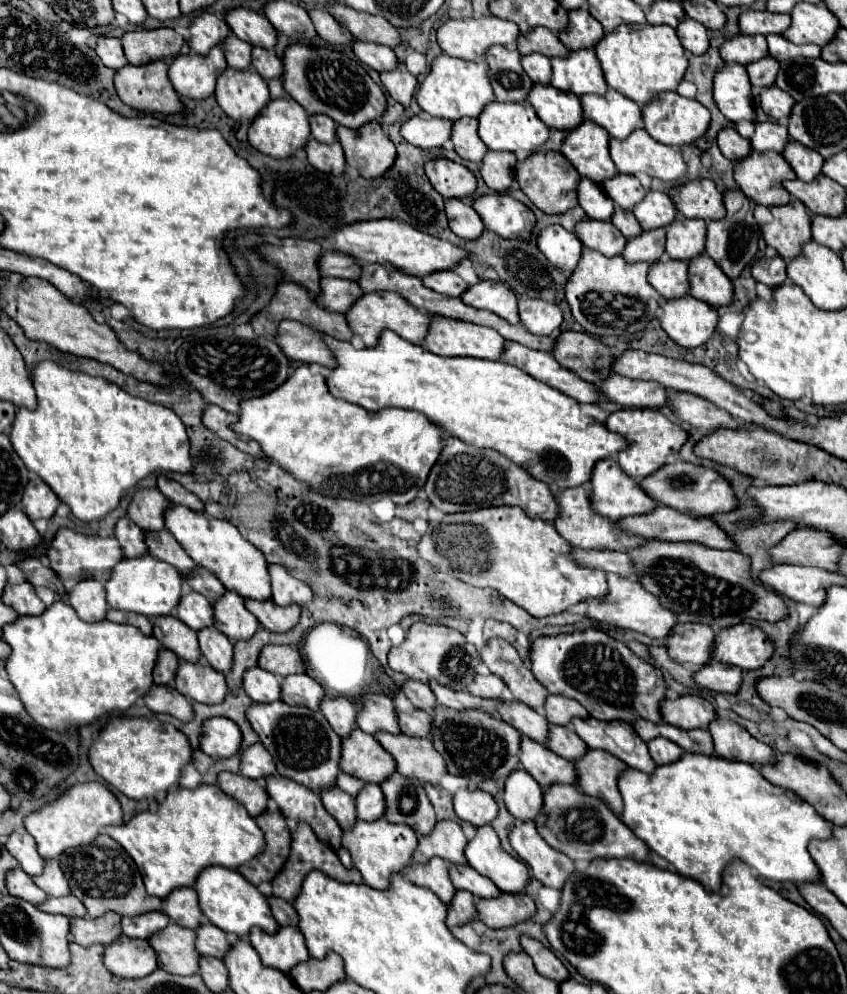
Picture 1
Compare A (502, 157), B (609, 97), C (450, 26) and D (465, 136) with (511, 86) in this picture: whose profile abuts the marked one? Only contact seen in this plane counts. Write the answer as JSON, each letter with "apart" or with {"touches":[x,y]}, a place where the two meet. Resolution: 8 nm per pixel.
{"A":"apart","B":"apart","C":{"touches":[492,46]},"D":"apart"}

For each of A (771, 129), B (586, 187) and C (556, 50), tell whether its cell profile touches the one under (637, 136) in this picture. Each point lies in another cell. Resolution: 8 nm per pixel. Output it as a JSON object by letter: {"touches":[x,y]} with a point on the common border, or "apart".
{"A":"apart","B":"apart","C":"apart"}

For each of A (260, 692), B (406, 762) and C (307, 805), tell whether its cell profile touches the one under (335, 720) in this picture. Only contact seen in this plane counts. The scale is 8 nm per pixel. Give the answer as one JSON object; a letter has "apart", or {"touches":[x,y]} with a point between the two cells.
{"A":"apart","B":"apart","C":"apart"}

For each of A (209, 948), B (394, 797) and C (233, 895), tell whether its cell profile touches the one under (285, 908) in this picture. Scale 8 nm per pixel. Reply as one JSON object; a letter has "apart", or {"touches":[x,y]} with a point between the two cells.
{"A":"apart","B":"apart","C":{"touches":[271,911]}}

